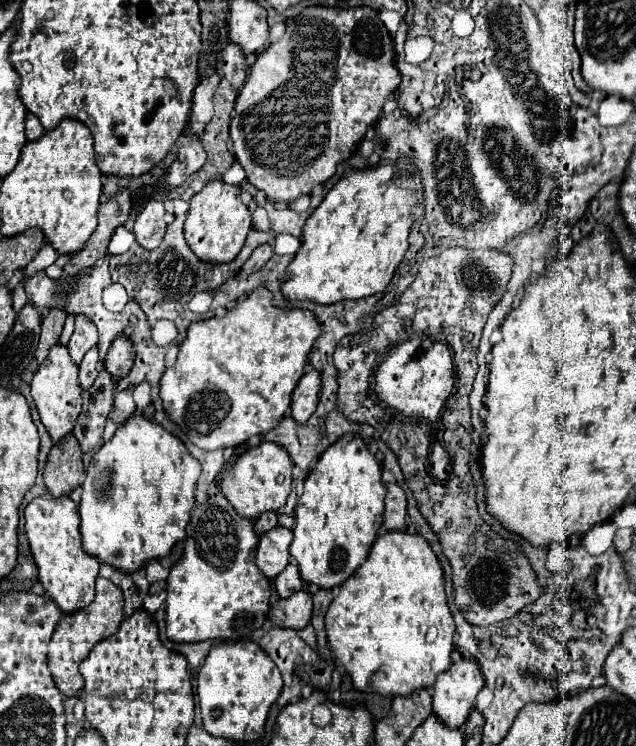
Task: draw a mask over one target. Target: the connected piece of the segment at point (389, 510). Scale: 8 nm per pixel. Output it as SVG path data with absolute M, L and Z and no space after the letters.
M398 483L388 485L386 495L386 511L384 511L384 527L386 529L404 529L408 525L406 513L406 495Z

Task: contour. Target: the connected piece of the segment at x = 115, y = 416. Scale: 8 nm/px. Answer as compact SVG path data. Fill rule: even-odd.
M126 387L124 391L118 391L114 395L114 405L112 405L112 411L110 411L110 419L118 425L124 423L128 417L132 417L134 411L136 411L132 391L134 391L134 387Z

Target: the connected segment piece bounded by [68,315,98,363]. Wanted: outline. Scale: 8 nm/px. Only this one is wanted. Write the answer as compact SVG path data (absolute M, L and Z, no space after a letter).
M82 315L76 317L76 329L70 337L70 355L72 355L72 361L74 363L80 363L84 353L94 347L98 343L98 331L96 327L92 327L92 323L88 323L88 319L84 319Z

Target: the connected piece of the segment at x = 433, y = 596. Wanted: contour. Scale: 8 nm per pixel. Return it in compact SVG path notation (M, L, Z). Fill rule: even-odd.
M382 531L364 565L340 585L336 599L330 603L326 613L326 633L330 649L346 667L358 691L376 691L380 695L394 697L408 695L418 687L434 685L436 677L448 671L452 663L454 621L446 601L444 571L430 543L422 535L414 535L410 531ZM430 625L438 629L438 637L432 643L426 641L426 629Z

